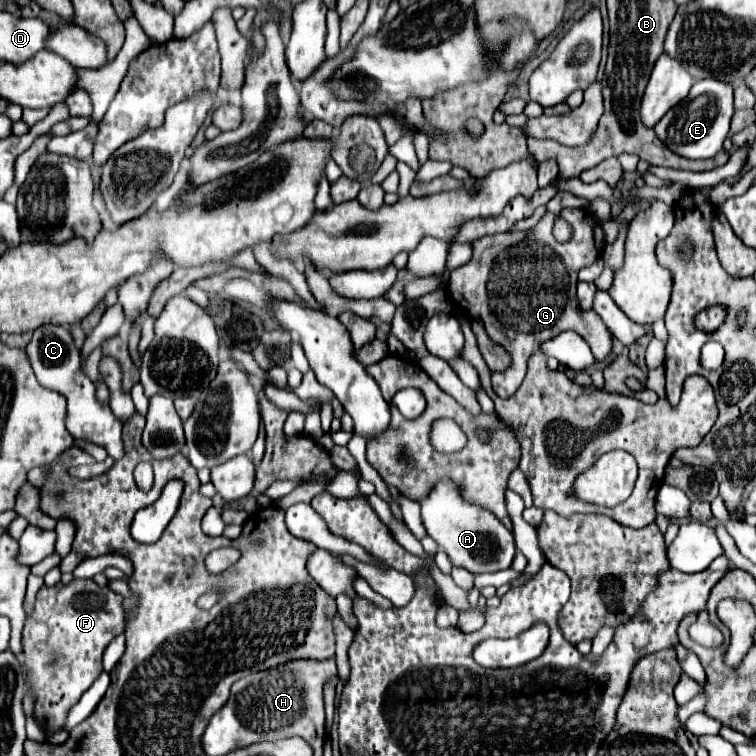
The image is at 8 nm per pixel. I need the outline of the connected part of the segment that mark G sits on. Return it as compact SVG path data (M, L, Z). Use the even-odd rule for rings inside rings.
M563 208L559 216L565 218L567 224L573 228L571 240L567 240L567 242L557 242L555 240L555 236L553 236L555 214L547 212L541 218L541 232L525 232L525 236L521 236L519 244L511 244L511 248L507 248L507 250L513 250L513 252L479 252L478 248L484 248L483 250L485 250L485 247L497 245L496 240L493 240L492 236L489 235L473 241L473 256L471 260L465 266L453 270L451 276L449 276L447 292L449 292L451 302L457 308L461 308L465 314L469 314L471 318L483 320L485 330L491 336L491 340L495 344L501 344L513 356L513 362L511 362L511 366L505 372L491 376L493 390L501 398L513 396L513 392L521 386L521 380L525 376L525 362L529 360L529 356L533 352L537 352L539 346L545 340L557 336L559 332L565 332L565 330L577 332L591 346L591 352L593 352L597 362L607 360L607 356L611 352L611 334L609 334L607 326L603 324L603 320L595 312L581 310L579 304L577 304L577 296L575 296L577 272L583 266L593 264L599 258L599 254L601 254L601 248L595 246L595 236L593 236L595 234L593 232L595 230L595 220L593 220L593 216L587 210L573 210L573 208Z

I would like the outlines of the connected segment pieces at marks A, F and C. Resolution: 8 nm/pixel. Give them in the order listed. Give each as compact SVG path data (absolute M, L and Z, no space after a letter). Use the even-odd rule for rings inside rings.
M437 480L437 486L429 490L429 494L419 500L421 504L421 518L427 534L445 550L453 566L465 568L473 574L481 572L497 572L509 568L515 556L515 540L511 530L507 530L493 512L485 508L471 506L463 500L459 492L459 484L453 480Z
M73 580L63 586L61 582L55 586L43 586L37 594L35 610L25 622L23 630L23 650L25 650L25 666L29 672L29 686L35 694L35 716L45 730L59 730L65 722L65 716L73 704L79 702L81 694L91 688L97 676L103 672L101 656L107 644L119 634L119 594L115 594L107 586L99 586L93 580ZM53 656L59 656L57 664L49 664Z
M43 324L39 330L33 332L29 344L27 344L27 356L31 360L31 366L35 370L37 380L61 394L67 396L69 404L69 416L67 416L67 428L73 434L73 438L83 438L87 442L103 446L109 456L115 460L123 456L123 442L121 442L121 422L113 416L111 408L107 404L101 404L95 394L95 384L89 378L79 378L79 364L81 356L75 346L75 340L67 326L59 324Z

